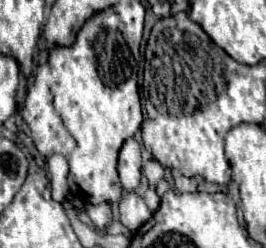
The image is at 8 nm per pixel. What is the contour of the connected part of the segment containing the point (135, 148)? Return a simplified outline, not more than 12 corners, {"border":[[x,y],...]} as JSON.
{"border":[[129,138],[119,152],[121,186],[131,192],[142,176],[141,146]]}

